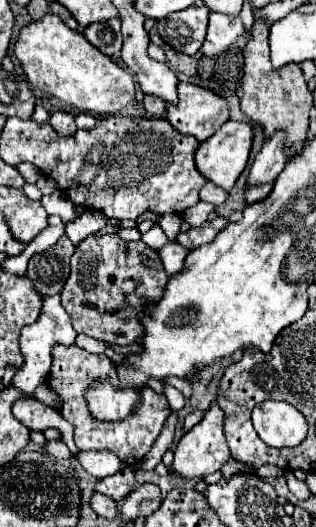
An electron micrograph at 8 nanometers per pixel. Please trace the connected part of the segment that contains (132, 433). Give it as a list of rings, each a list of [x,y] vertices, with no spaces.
[[[54,346],[52,350],[52,366],[48,374],[48,388],[56,392],[62,400],[60,414],[64,420],[68,420],[74,426],[74,442],[80,452],[84,450],[110,450],[114,452],[126,466],[138,466],[140,460],[148,454],[154,440],[158,438],[168,414],[170,406],[166,396],[156,394],[152,388],[146,386],[142,390],[142,406],[130,414],[130,418],[124,418],[122,422],[98,422],[88,408],[88,402],[84,398],[86,390],[94,382],[118,382],[118,374],[114,374],[114,364],[104,354],[90,354],[82,348],[74,346]]]

